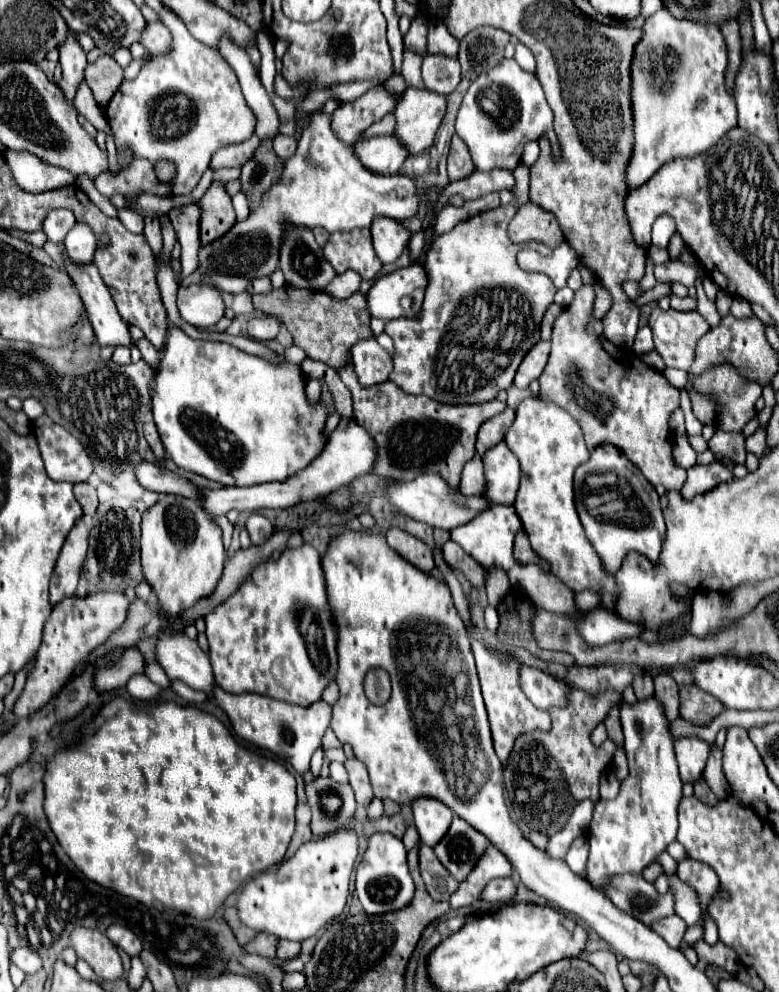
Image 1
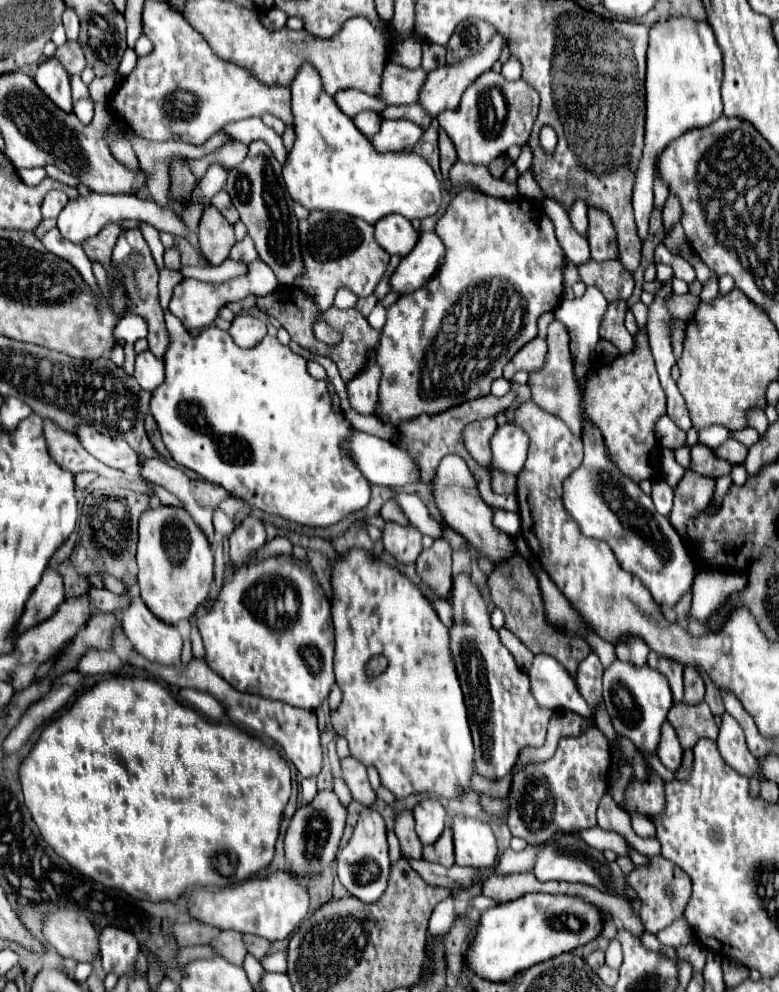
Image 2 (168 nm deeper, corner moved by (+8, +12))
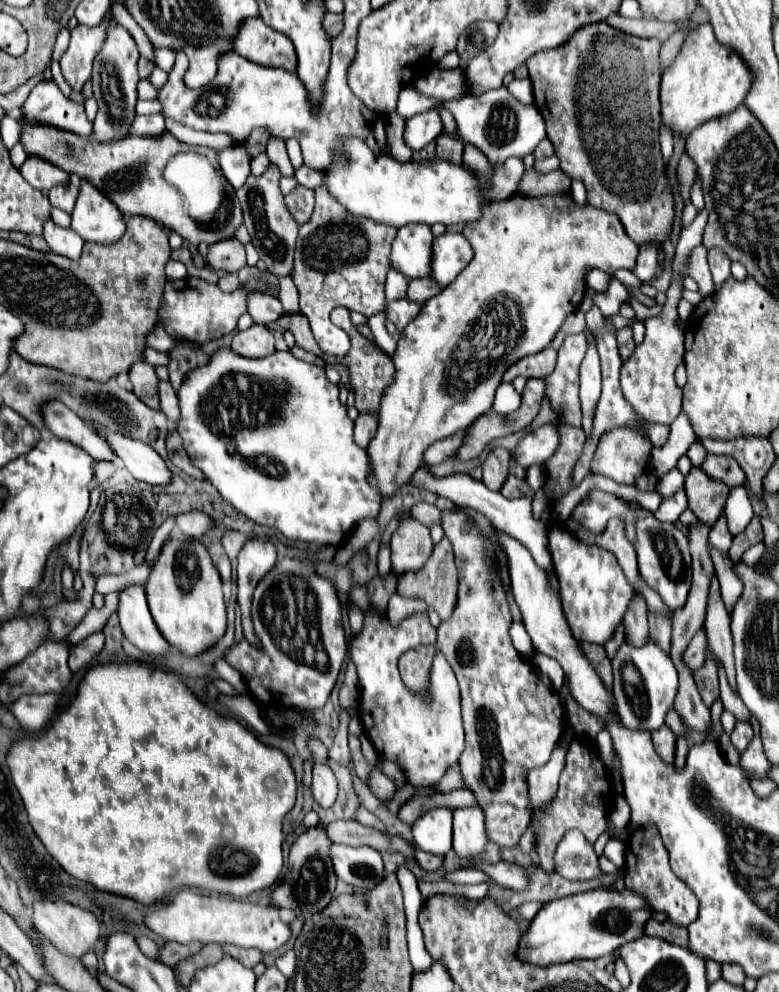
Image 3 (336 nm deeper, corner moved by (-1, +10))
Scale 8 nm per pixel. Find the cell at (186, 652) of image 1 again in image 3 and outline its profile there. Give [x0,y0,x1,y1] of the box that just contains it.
[118,585,172,655]

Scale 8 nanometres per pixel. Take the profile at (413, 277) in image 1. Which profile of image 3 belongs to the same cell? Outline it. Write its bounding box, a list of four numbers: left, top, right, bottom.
[428,233,472,287]

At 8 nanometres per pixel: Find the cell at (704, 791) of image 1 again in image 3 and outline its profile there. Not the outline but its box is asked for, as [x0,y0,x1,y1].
[675,736,689,771]

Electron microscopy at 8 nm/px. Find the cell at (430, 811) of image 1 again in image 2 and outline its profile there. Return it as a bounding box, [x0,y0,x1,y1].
[415,799,447,845]

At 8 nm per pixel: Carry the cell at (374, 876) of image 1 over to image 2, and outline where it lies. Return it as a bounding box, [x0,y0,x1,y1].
[335,809,391,903]

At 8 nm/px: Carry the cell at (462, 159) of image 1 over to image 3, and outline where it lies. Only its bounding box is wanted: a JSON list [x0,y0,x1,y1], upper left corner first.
[436,133,464,163]

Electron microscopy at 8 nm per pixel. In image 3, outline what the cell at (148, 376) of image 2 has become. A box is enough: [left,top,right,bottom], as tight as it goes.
[158,381,178,425]

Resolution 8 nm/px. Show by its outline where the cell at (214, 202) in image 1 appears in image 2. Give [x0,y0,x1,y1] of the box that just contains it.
[199,205,235,265]

